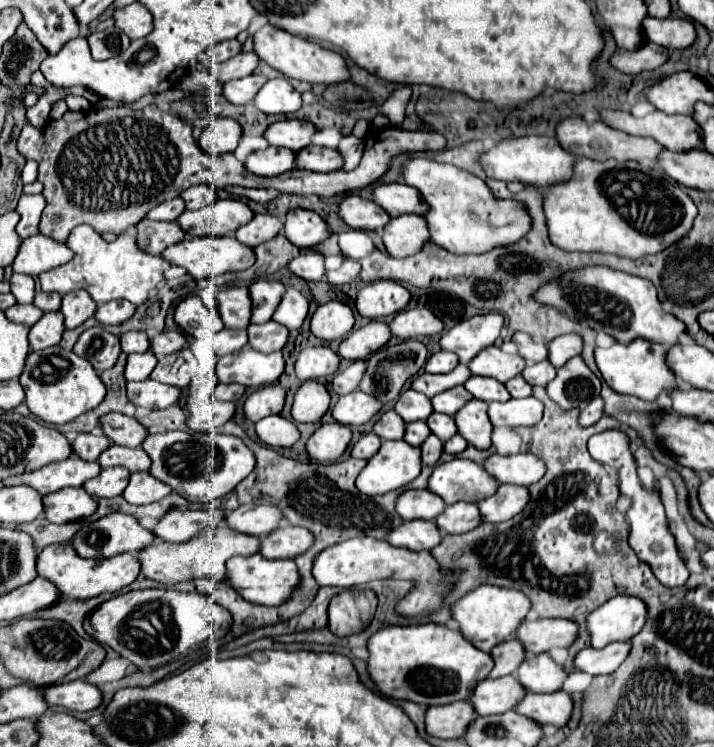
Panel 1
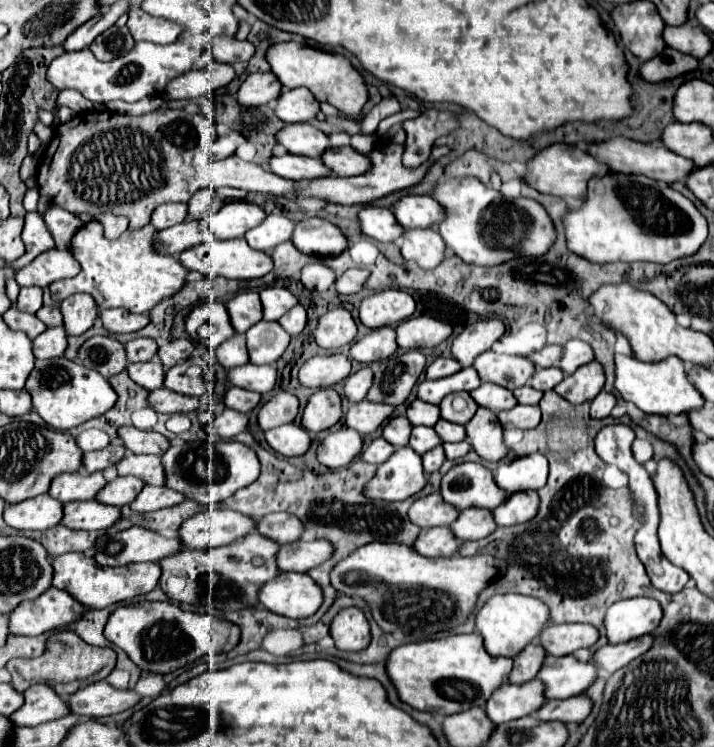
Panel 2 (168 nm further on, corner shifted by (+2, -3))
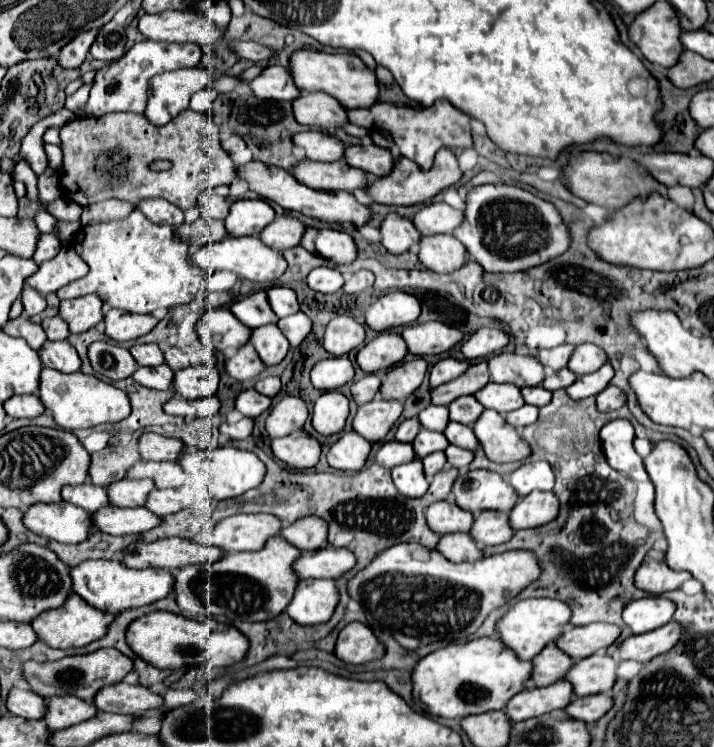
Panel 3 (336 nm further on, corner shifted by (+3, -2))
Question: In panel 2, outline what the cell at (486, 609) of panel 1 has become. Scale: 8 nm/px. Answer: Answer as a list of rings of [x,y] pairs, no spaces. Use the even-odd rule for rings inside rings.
[[[505,593],[505,595],[491,597],[487,605],[479,609],[475,627],[483,635],[485,649],[489,653],[503,655],[503,657],[515,657],[525,649],[525,645],[529,645],[533,639],[541,635],[547,623],[549,623],[549,607],[541,599],[517,595],[517,593]]]

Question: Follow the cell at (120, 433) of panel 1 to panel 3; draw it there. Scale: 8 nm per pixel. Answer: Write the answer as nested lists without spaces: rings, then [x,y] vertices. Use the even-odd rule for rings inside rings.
[[[144,432],[138,440],[138,450],[144,460],[178,460],[178,454],[184,450],[184,444],[170,436]]]

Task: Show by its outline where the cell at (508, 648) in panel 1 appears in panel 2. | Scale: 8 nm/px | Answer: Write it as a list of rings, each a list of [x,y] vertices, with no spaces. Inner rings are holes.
[[[539,641],[531,643],[529,647],[525,647],[525,651],[521,651],[521,655],[517,655],[513,661],[513,671],[509,675],[509,683],[521,685],[527,681],[533,681],[537,677],[537,673],[541,671],[541,665],[545,663],[547,653],[541,647]]]

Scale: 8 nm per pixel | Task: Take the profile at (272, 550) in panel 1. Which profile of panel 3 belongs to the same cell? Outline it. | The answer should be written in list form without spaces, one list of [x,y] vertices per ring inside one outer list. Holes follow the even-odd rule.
[[[326,544],[318,550],[304,550],[302,556],[292,564],[296,576],[304,578],[332,578],[336,580],[356,564],[356,558],[346,548]]]

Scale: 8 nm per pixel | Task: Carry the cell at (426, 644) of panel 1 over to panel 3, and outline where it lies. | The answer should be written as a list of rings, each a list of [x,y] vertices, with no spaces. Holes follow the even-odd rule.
[[[474,638],[466,642],[450,642],[414,664],[412,698],[424,712],[440,718],[462,718],[488,710],[502,710],[504,704],[524,690],[532,664],[516,658],[498,638]]]

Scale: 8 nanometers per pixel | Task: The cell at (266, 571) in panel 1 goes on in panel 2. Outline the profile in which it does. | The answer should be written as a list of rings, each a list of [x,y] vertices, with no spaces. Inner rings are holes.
[[[281,573],[275,581],[261,587],[259,601],[273,613],[305,619],[321,607],[323,591],[307,573]]]

